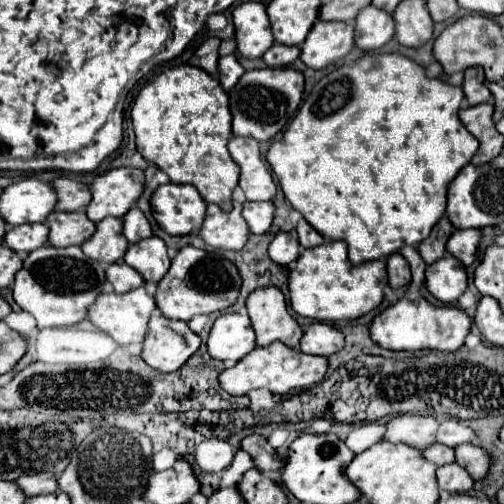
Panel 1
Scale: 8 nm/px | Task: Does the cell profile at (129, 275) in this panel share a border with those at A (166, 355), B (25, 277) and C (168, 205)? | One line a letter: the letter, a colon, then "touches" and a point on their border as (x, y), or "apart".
A: apart
B: touches (104, 274)
C: apart

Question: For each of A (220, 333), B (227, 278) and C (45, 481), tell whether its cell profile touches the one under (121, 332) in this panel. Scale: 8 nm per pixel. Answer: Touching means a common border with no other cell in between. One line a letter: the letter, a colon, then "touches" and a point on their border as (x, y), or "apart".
A: apart
B: touches (155, 301)
C: apart

